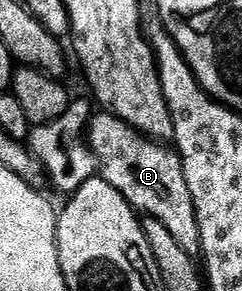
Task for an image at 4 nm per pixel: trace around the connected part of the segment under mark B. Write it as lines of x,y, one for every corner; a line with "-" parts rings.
97,112
89,119
87,131
89,146
97,158
100,177
115,188
134,210
159,220
171,237
179,243
183,252
197,256
201,252
199,220
195,216
195,204
191,200
191,188
183,176
181,155
176,149
140,134
113,114

